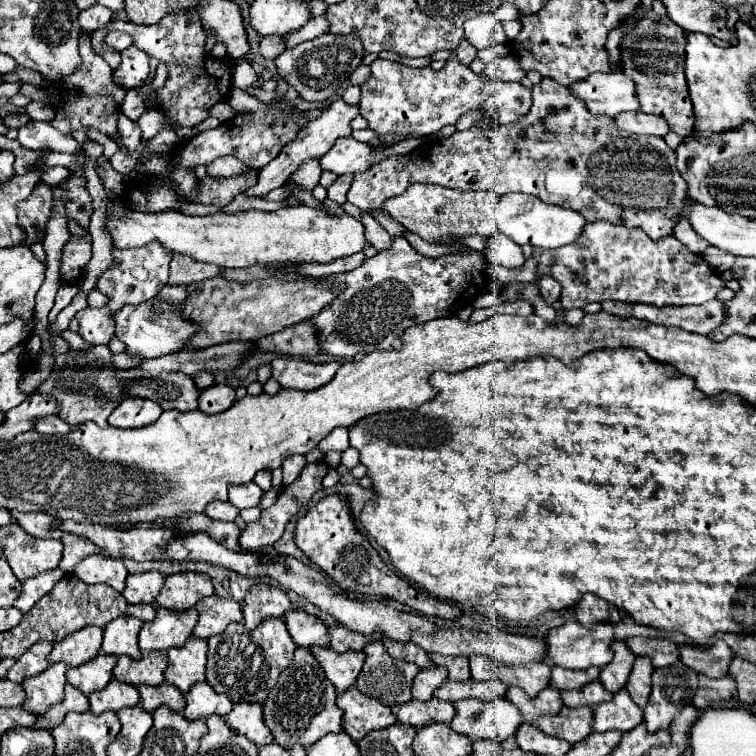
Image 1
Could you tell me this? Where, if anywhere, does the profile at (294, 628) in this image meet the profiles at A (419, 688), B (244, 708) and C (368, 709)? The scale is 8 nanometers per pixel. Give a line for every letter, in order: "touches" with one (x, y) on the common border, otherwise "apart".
A: apart
B: apart
C: apart

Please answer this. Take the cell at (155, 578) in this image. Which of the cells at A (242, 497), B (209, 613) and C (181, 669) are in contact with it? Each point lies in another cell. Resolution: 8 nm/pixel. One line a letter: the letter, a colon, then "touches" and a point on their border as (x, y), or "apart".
A: apart
B: apart
C: apart

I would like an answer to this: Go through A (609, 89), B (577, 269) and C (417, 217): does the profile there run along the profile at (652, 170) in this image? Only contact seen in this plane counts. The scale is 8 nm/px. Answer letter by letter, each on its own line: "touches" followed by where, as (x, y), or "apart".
A: touches (586, 106)
B: touches (630, 228)
C: touches (438, 185)

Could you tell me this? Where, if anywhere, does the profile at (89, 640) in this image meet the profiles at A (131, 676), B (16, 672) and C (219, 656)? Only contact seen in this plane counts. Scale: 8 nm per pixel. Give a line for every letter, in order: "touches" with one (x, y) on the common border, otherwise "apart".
A: apart
B: touches (49, 653)
C: apart

